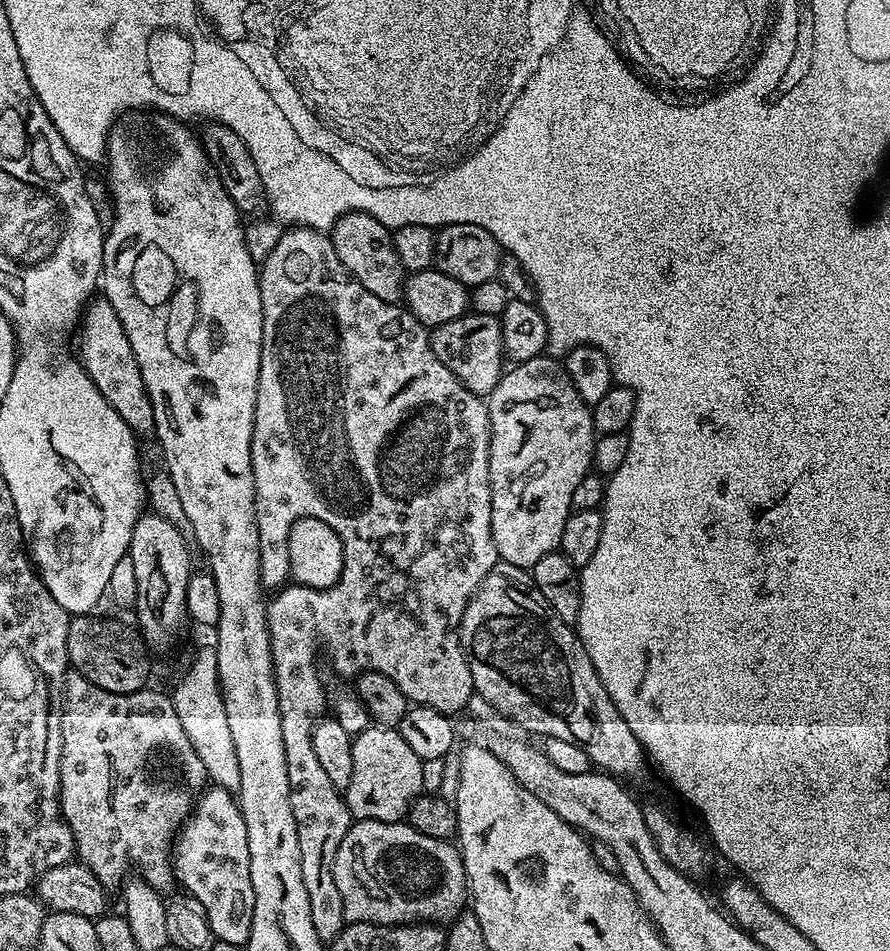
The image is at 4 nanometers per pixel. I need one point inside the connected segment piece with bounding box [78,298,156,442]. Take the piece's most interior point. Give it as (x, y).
(105, 354)

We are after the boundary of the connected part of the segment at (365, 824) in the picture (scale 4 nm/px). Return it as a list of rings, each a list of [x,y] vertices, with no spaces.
[[[358,820],[346,830],[338,858],[334,862],[334,878],[338,894],[342,894],[344,918],[348,924],[426,924],[452,922],[465,911],[469,899],[468,879],[459,851],[447,840],[435,840],[419,833],[408,822],[378,822]]]

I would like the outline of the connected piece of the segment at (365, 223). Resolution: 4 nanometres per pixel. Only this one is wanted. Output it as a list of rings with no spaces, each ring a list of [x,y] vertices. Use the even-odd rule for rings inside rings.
[[[348,212],[336,220],[330,235],[338,262],[342,262],[342,266],[346,266],[350,275],[370,290],[370,294],[389,302],[401,299],[406,273],[392,245],[392,232],[378,222],[378,218],[370,218],[365,212]]]

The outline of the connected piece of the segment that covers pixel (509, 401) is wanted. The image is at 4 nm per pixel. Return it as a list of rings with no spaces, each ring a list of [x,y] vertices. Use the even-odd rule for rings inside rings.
[[[541,354],[510,368],[486,397],[492,431],[488,459],[492,487],[492,541],[497,557],[503,563],[531,566],[538,562],[538,558],[559,549],[562,530],[574,511],[574,490],[578,482],[593,471],[592,455],[598,433],[592,421],[591,407],[582,402],[559,359],[551,360],[548,354]]]

